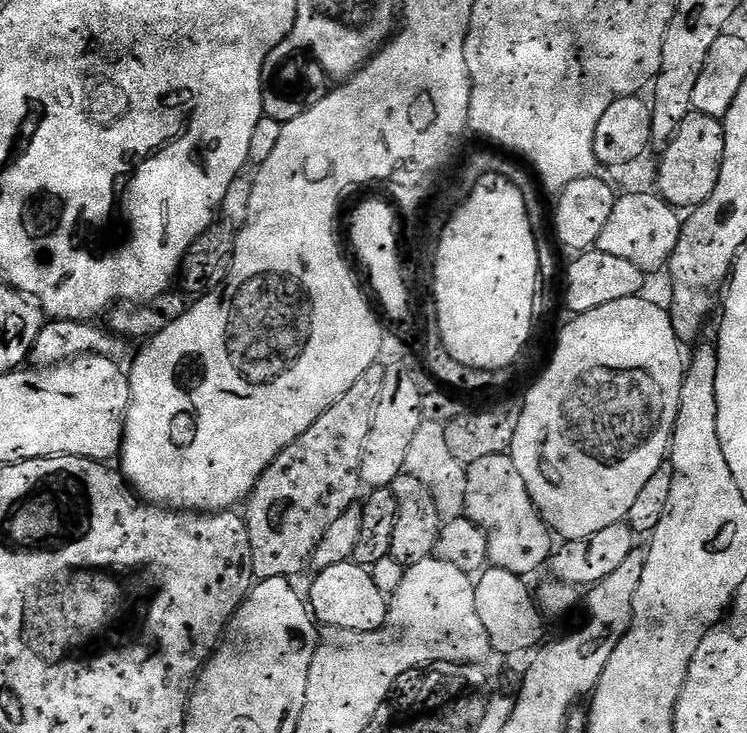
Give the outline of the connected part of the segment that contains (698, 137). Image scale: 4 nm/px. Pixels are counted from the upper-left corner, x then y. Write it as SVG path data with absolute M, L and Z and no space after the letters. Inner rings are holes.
M701 112L688 115L678 126L678 134L659 153L656 188L658 195L677 210L697 208L714 190L724 153L724 125L715 116ZM685 208L685 209L684 209Z

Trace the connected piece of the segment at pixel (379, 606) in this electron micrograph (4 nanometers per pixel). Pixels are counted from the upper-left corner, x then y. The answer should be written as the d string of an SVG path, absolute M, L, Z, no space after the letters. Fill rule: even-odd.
M349 562L330 566L313 575L312 589L306 592L310 611L321 625L328 630L342 632L376 632L388 623L390 600L374 586L371 571L360 564ZM324 623L324 624L323 624Z

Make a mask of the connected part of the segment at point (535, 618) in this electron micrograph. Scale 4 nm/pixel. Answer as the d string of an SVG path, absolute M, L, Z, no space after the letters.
M488 567L479 575L475 583L475 605L478 618L488 634L489 645L500 654L518 654L531 651L542 641L542 616L535 604L531 589L525 585L525 579L512 571Z

